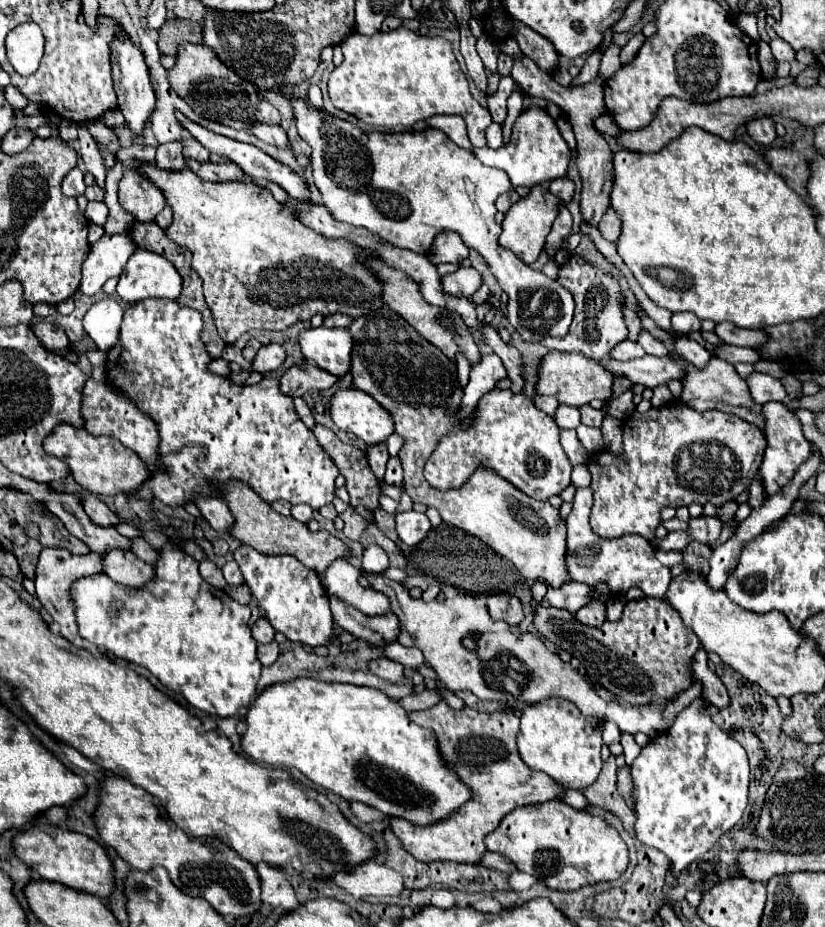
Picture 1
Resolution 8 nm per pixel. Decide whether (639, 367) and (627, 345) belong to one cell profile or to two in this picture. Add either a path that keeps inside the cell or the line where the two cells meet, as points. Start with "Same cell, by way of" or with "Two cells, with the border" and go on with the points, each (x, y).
Two cells, with the border (608, 358), (612, 360), (617, 360), (618, 362), (627, 362), (632, 361), (634, 358), (641, 358), (646, 354)

